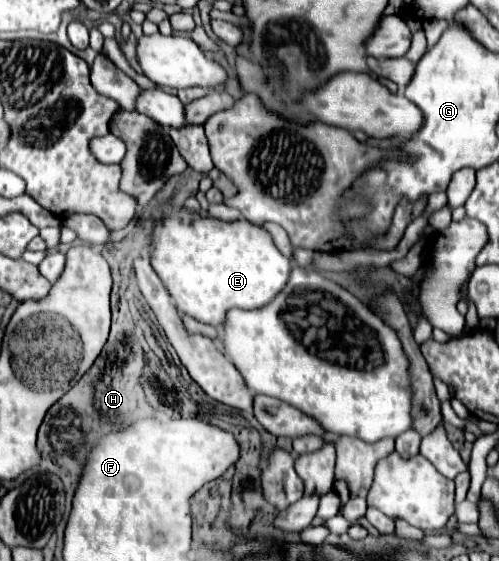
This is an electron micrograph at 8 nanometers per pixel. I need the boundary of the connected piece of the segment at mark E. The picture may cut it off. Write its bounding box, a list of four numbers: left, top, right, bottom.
[151,201,291,327]

